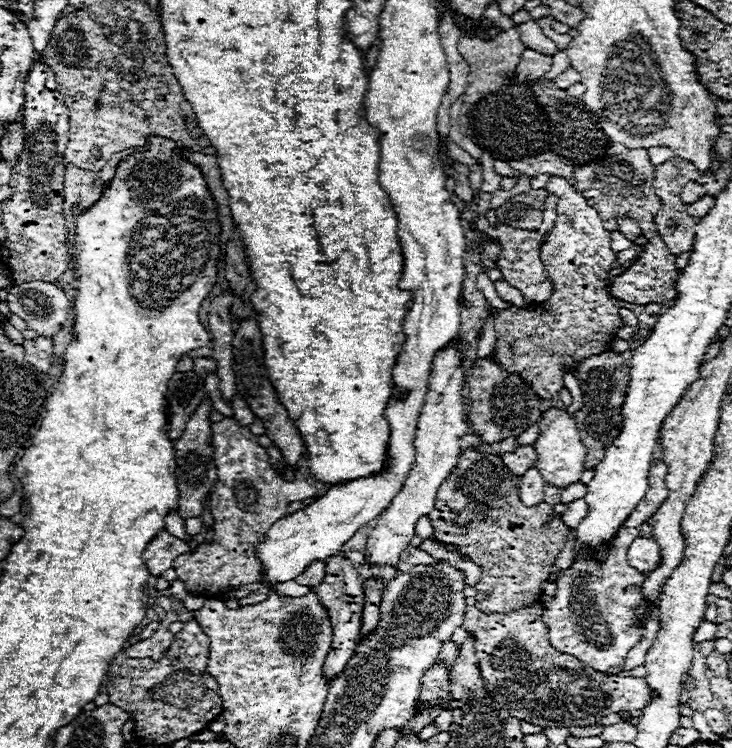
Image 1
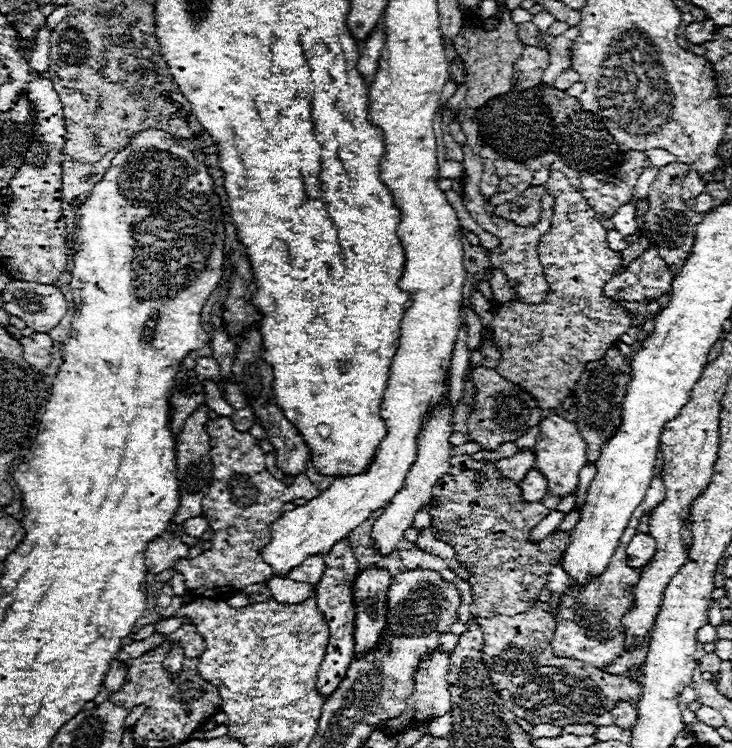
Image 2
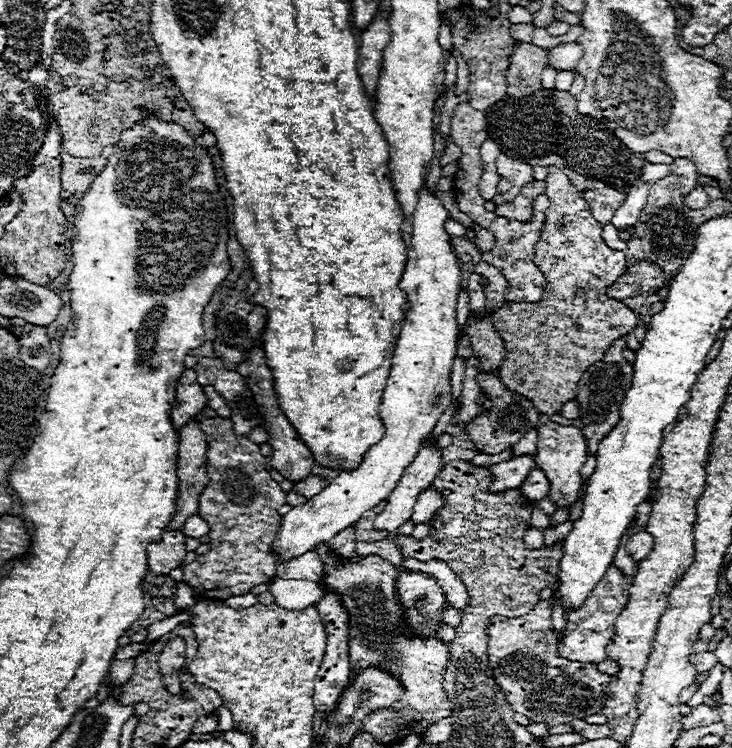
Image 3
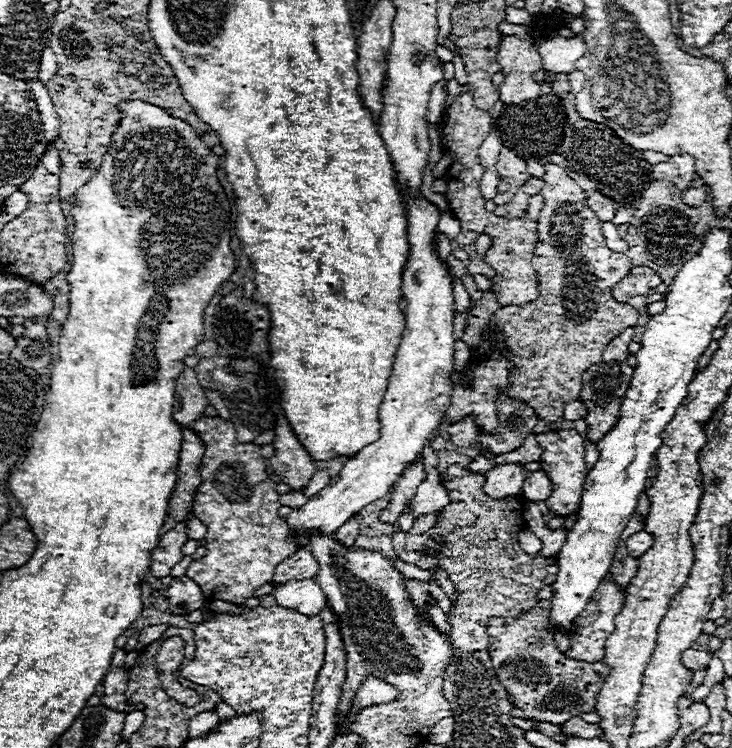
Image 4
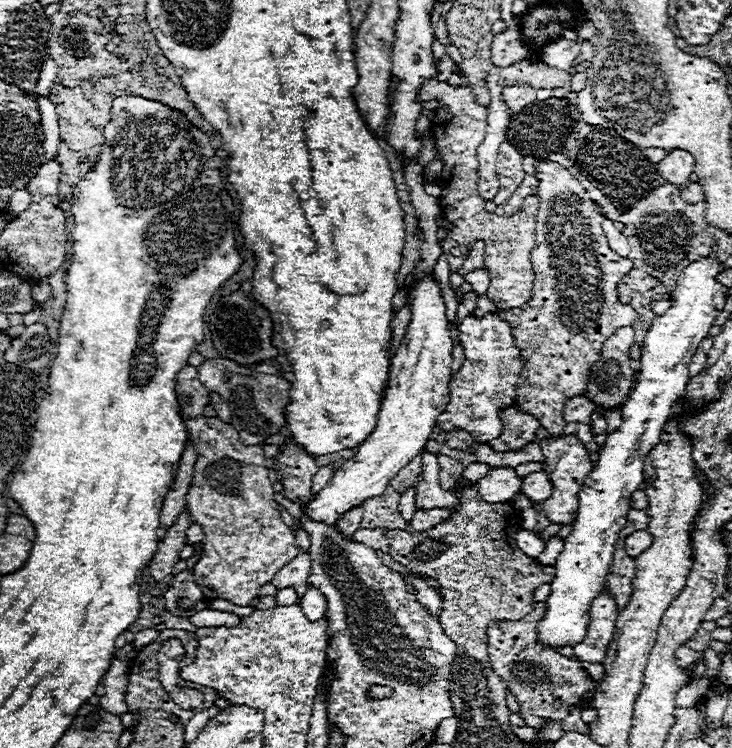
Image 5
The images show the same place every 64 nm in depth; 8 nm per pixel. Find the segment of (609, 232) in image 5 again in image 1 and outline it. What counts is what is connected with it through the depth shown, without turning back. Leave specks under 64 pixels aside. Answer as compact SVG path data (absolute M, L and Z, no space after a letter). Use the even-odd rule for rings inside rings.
M616 230L616 232L610 232L610 238L612 238L610 248L612 248L614 252L622 252L622 250L626 250L626 248L630 248L630 246L632 246L632 242L630 242L630 240L626 240L618 230Z

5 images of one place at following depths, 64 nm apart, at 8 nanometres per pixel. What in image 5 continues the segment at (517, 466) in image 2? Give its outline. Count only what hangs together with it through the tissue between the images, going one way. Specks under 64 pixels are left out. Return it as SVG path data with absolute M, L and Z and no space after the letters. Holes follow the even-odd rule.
M492 468L480 482L478 482L478 494L488 504L508 502L514 498L514 494L520 492L522 480L516 476L514 468Z

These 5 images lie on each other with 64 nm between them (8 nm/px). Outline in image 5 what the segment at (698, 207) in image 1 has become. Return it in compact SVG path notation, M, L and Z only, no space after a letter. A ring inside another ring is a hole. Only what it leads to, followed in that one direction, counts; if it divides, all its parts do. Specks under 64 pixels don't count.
M692 182L692 184L688 184L686 188L682 188L682 190L680 190L680 196L682 196L682 200L694 202L694 204L704 200L704 192L702 192L702 188L700 188L698 182Z

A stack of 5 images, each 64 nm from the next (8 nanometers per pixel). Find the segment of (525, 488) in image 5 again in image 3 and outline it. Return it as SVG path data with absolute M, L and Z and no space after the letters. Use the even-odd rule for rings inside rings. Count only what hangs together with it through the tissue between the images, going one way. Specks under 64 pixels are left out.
M532 470L520 490L528 502L538 502L550 494L550 482L542 470Z

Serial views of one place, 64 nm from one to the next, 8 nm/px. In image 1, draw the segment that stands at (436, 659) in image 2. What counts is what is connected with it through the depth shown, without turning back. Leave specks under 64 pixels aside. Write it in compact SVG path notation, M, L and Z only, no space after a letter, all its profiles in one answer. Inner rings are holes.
M436 662L422 676L422 690L416 700L418 710L438 702L442 702L442 708L446 710L450 704L450 696L452 694L450 694L450 682L448 682L448 668L444 666L444 662Z

